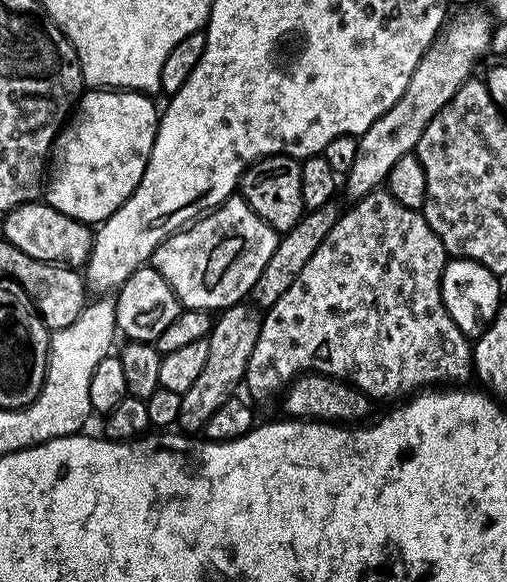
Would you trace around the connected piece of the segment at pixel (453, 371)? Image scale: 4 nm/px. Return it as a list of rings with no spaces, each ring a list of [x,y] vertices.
[[[384,189],[367,193],[352,206],[315,249],[311,261],[303,265],[303,273],[295,277],[291,289],[264,312],[259,341],[255,341],[243,380],[250,400],[280,396],[298,375],[311,371],[342,379],[373,401],[401,401],[422,389],[465,385],[474,374],[471,340],[451,321],[441,296],[447,252],[424,214],[399,205]]]

